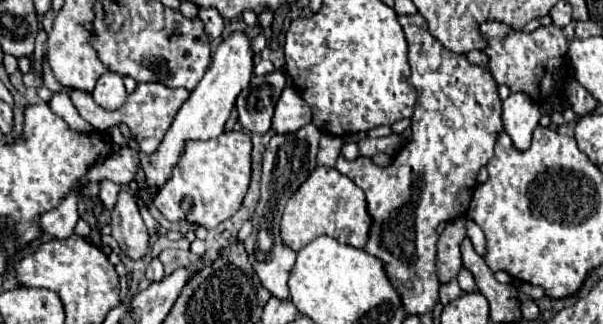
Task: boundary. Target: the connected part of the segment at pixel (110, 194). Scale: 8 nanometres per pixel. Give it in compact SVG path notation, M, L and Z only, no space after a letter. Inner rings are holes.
M102 180L100 184L102 184L102 188L100 188L100 200L104 202L104 206L108 210L114 210L116 200L118 200L118 194L122 192L122 188L118 184L110 182L110 180Z

